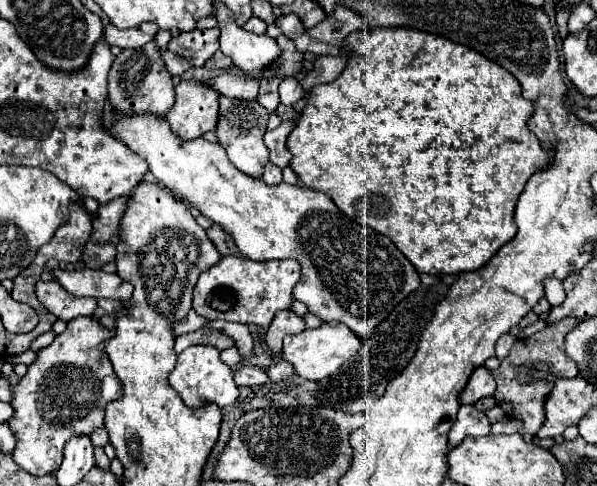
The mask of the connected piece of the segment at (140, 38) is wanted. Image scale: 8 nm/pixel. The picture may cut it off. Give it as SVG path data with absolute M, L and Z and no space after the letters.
M141 23L139 27L133 27L133 29L117 29L115 25L107 25L105 33L103 33L103 41L107 45L117 45L121 49L125 49L125 47L139 49L145 43L153 41L157 31L159 31L159 27L155 23Z

